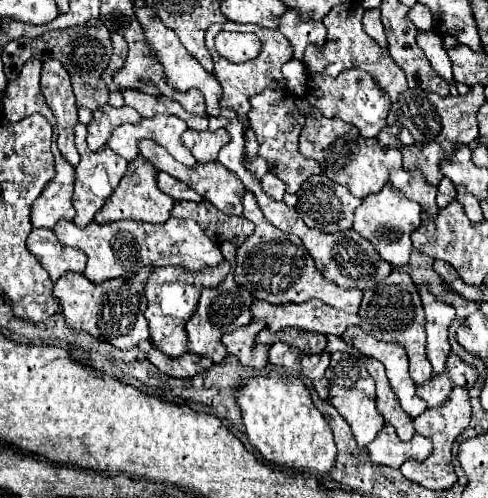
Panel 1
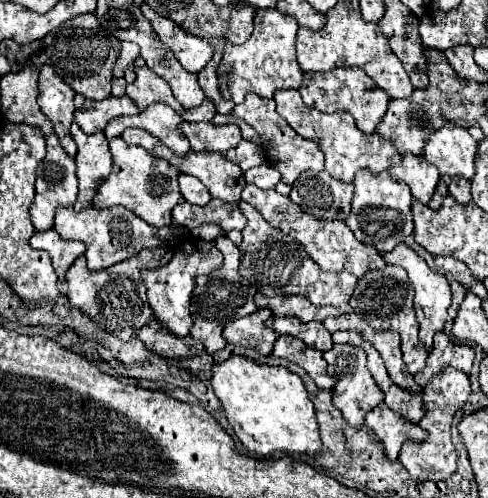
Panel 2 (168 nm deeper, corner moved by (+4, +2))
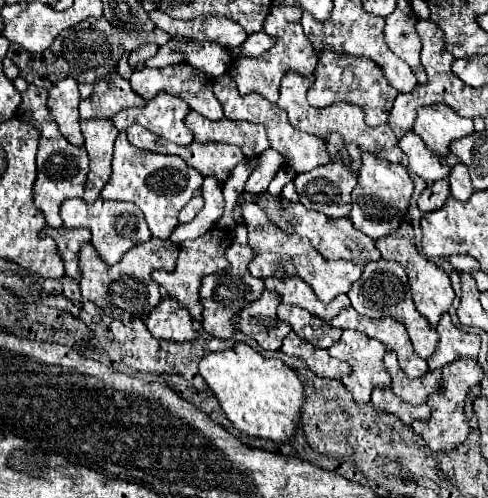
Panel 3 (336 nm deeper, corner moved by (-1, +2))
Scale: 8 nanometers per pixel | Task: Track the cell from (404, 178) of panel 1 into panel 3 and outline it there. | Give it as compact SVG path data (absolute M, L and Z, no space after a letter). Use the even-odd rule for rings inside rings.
M407 131L399 139L399 147L403 149L403 153L409 159L409 169L413 173L417 173L419 177L423 177L429 185L439 179L445 179L449 175L449 165L447 165L445 157L431 153L427 149L427 145L423 143L423 139L417 137L415 131Z

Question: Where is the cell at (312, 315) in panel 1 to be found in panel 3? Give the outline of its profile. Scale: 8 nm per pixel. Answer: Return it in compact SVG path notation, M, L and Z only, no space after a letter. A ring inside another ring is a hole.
M289 277L289 279L265 279L265 285L269 291L277 291L281 295L281 303L299 305L307 309L311 315L317 315L321 319L333 319L339 309L333 303L323 303L315 297L313 289L301 279L301 277Z

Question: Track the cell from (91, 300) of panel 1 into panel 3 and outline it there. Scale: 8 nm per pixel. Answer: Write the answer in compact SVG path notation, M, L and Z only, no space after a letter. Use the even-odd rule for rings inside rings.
M151 239L147 243L139 243L131 247L117 265L107 265L93 249L91 243L81 245L81 295L93 301L97 307L107 309L113 319L129 323L131 319L147 319L147 313L161 301L159 283L151 279L155 269L175 267L179 255L179 245L163 239Z

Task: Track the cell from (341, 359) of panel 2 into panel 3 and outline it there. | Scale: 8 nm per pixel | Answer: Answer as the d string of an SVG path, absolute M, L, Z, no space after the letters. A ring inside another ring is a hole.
M349 329L343 331L341 339L329 347L331 357L351 365L351 375L347 375L343 383L357 403L367 403L373 387L385 387L385 383L391 383L391 375L383 365L385 351L387 347L381 341Z

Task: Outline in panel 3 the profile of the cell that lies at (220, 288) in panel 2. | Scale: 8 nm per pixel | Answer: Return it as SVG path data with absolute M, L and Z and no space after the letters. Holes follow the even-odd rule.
M233 243L227 249L227 259L229 259L229 269L215 273L215 275L207 275L201 283L201 303L203 303L203 327L207 333L219 337L219 339L229 339L233 335L233 325L231 319L235 313L239 313L245 305L249 305L251 301L259 299L265 285L261 279L251 277L249 273L249 261L255 257L255 251L249 245L239 245Z

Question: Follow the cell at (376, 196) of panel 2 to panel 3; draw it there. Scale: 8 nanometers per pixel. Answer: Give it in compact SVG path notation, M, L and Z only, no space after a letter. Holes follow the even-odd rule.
M363 153L361 157L361 171L357 187L351 193L351 221L355 229L363 231L371 239L379 239L385 235L391 235L399 229L403 215L407 215L409 199L413 193L413 181L407 173L407 169L401 163L389 163L383 159L373 157L371 153Z

